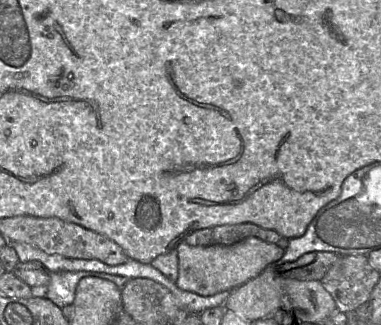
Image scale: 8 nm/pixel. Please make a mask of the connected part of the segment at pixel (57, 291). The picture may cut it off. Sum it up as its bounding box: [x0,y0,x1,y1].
[31,271,128,308]

